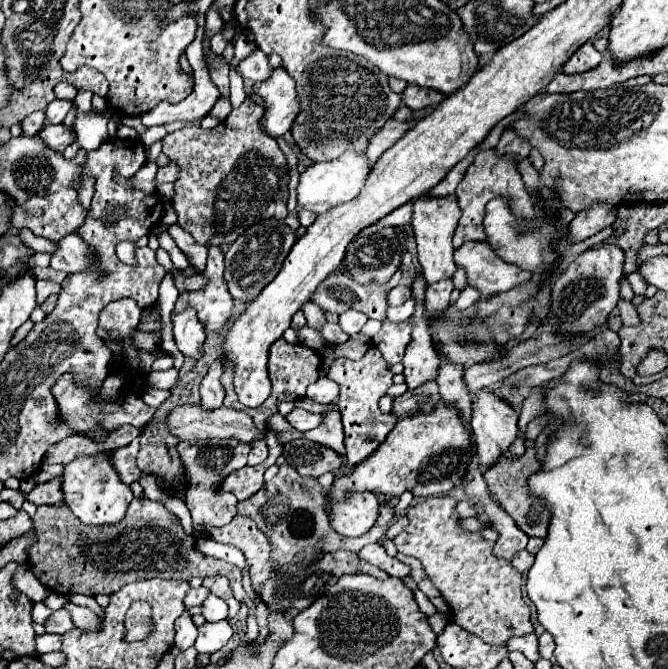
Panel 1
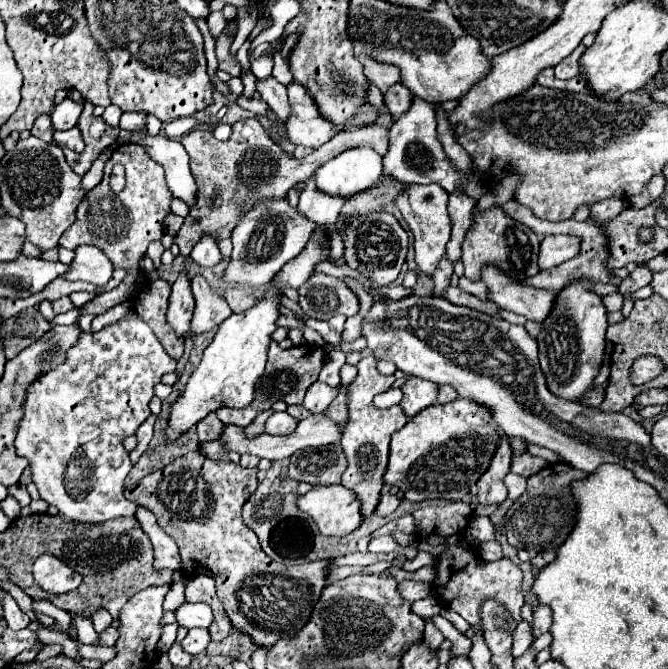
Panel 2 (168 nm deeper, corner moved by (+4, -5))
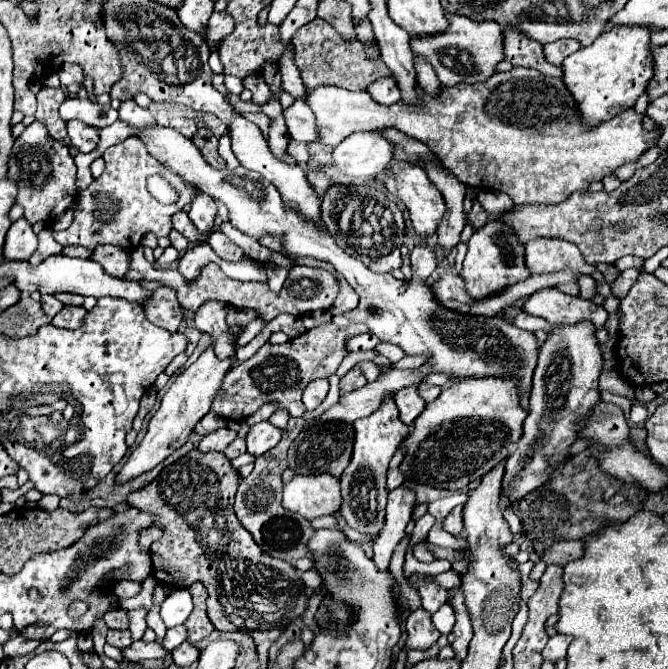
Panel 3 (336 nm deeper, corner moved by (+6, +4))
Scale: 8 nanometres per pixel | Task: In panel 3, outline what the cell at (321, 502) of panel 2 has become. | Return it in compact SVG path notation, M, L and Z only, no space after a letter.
M322 473L322 475L294 475L290 483L284 483L282 493L284 493L282 507L286 507L288 511L294 511L294 513L298 513L306 519L332 515L340 509L340 503L342 503L340 481L332 475L328 475L328 473Z

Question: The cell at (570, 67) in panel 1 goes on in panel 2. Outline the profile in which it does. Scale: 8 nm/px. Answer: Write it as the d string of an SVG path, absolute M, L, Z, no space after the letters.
M580 44L580 46L572 52L572 56L564 58L564 60L556 66L556 78L568 80L568 78L578 76L578 74L580 74L580 56L584 54L584 50L586 50L586 48Z

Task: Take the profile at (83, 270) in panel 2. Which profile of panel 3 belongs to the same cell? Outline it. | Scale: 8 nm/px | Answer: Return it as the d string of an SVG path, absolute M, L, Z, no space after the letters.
M100 245L92 251L92 259L98 261L104 271L114 277L124 277L130 269L130 251L122 251L122 247Z

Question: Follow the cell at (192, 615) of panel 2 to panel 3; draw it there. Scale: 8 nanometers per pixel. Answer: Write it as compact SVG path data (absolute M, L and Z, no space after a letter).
M174 589L166 597L166 601L160 605L160 613L162 613L166 627L182 625L186 617L190 615L190 611L192 611L192 595L188 589Z

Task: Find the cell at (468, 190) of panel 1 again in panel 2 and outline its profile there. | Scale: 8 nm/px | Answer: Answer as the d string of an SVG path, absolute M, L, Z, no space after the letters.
M492 206L488 210L478 210L474 208L474 220L472 226L466 232L466 238L462 242L462 264L464 264L464 274L470 280L480 278L480 268L488 262L496 264L502 268L506 274L512 278L530 278L538 274L538 246L540 240L538 236L524 226L522 222L510 218L502 206Z

